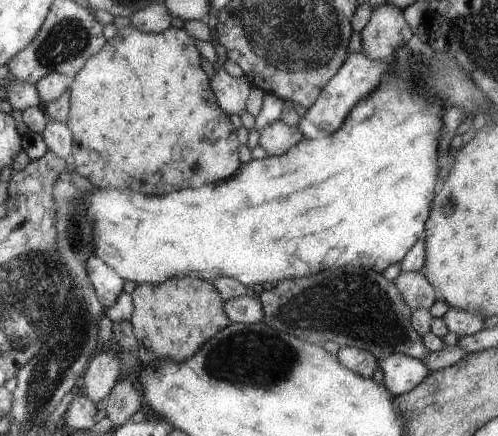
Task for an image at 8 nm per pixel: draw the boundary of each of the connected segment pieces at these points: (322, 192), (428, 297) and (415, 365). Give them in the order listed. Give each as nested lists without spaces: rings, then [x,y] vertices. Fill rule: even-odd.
[[[406,46],[396,51],[391,59],[395,60],[395,72],[387,74],[385,72],[381,79],[381,84],[373,92],[369,92],[365,99],[357,103],[348,114],[348,118],[337,131],[332,135],[321,139],[299,140],[297,144],[291,146],[279,156],[267,156],[261,159],[251,159],[241,164],[240,169],[229,179],[223,180],[220,184],[205,184],[199,188],[183,188],[174,190],[162,196],[145,196],[137,194],[133,190],[113,190],[113,188],[97,189],[95,194],[83,193],[83,200],[87,204],[89,214],[95,218],[95,234],[97,234],[97,250],[95,255],[101,258],[109,267],[117,270],[125,281],[134,281],[135,285],[153,282],[153,284],[164,283],[165,280],[173,278],[190,277],[193,279],[203,278],[209,281],[217,276],[227,276],[237,280],[245,287],[262,285],[263,282],[280,283],[282,279],[295,278],[295,276],[309,276],[315,274],[323,268],[337,268],[343,264],[372,269],[381,273],[390,264],[400,263],[407,253],[412,249],[413,244],[420,240],[425,230],[424,224],[431,211],[433,199],[433,188],[437,184],[437,138],[441,130],[441,102],[433,100],[429,96],[421,96],[417,92],[411,92],[409,80],[411,74],[419,74],[419,55],[413,56]]]
[[[401,271],[393,282],[411,310],[428,310],[437,300],[433,286],[425,280],[421,271]]]
[[[402,353],[383,358],[376,362],[383,373],[383,384],[394,396],[412,391],[417,384],[424,380],[429,372],[429,368],[421,362],[421,359],[415,359]]]

